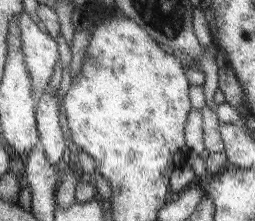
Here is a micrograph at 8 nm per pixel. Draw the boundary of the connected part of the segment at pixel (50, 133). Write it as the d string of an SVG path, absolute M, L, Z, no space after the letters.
M48 88L37 97L35 123L39 136L38 146L43 148L46 158L56 167L64 148L69 145L60 131L61 106L58 105L56 95L51 95Z

